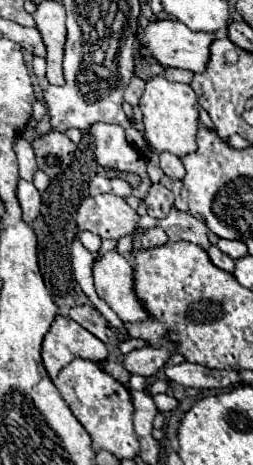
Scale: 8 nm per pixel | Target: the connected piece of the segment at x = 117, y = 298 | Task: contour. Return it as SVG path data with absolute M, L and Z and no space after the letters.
M107 252L93 262L95 290L99 298L123 320L123 322L141 322L147 318L139 300L131 292L133 264L119 252Z

